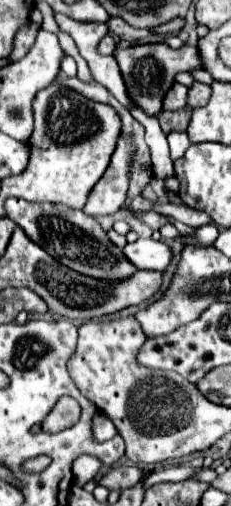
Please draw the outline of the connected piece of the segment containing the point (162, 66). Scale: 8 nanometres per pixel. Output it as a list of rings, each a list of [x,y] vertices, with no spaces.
[[[146,43],[146,45],[130,45],[130,47],[116,47],[114,57],[120,65],[122,77],[126,79],[128,93],[130,97],[148,113],[148,115],[158,115],[162,111],[162,97],[170,89],[174,75],[180,71],[190,71],[190,69],[200,69],[200,59],[198,59],[198,49],[184,45],[180,49],[170,49],[164,43]]]

